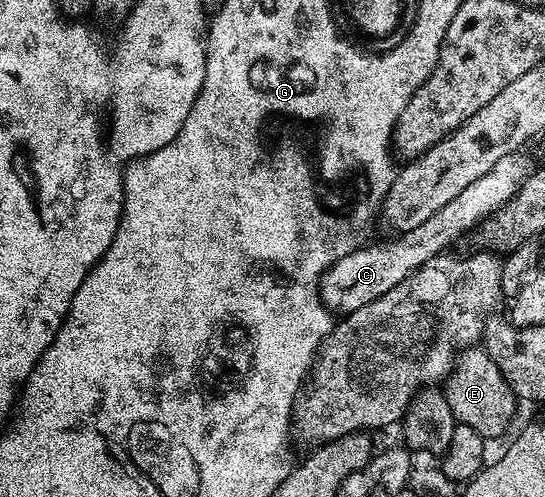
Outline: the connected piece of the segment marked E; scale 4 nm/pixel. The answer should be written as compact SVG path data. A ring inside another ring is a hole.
M486 348L464 349L442 386L442 391L447 397L449 408L453 410L456 422L465 427L473 427L473 431L477 431L485 439L501 436L515 417L515 392L509 387L505 375L501 375L497 363L493 363Z

